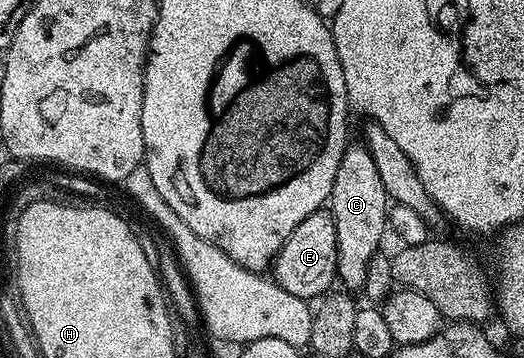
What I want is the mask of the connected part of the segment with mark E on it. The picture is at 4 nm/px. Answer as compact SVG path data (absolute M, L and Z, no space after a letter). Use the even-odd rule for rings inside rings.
M329 209L314 211L304 217L304 221L296 225L296 229L292 229L288 241L284 241L284 245L278 250L278 256L272 264L272 278L280 285L280 289L288 289L288 293L296 297L314 301L333 288L330 286L333 283L335 285L337 274L336 221Z

